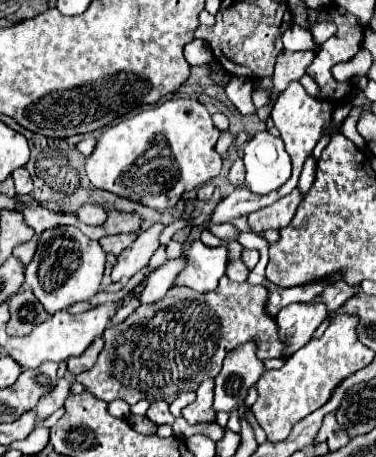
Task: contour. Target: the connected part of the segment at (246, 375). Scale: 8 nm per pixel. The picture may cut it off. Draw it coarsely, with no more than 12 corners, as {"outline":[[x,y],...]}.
{"outline":[[258,342],[228,352],[216,376],[214,410],[230,412],[264,372]]}

